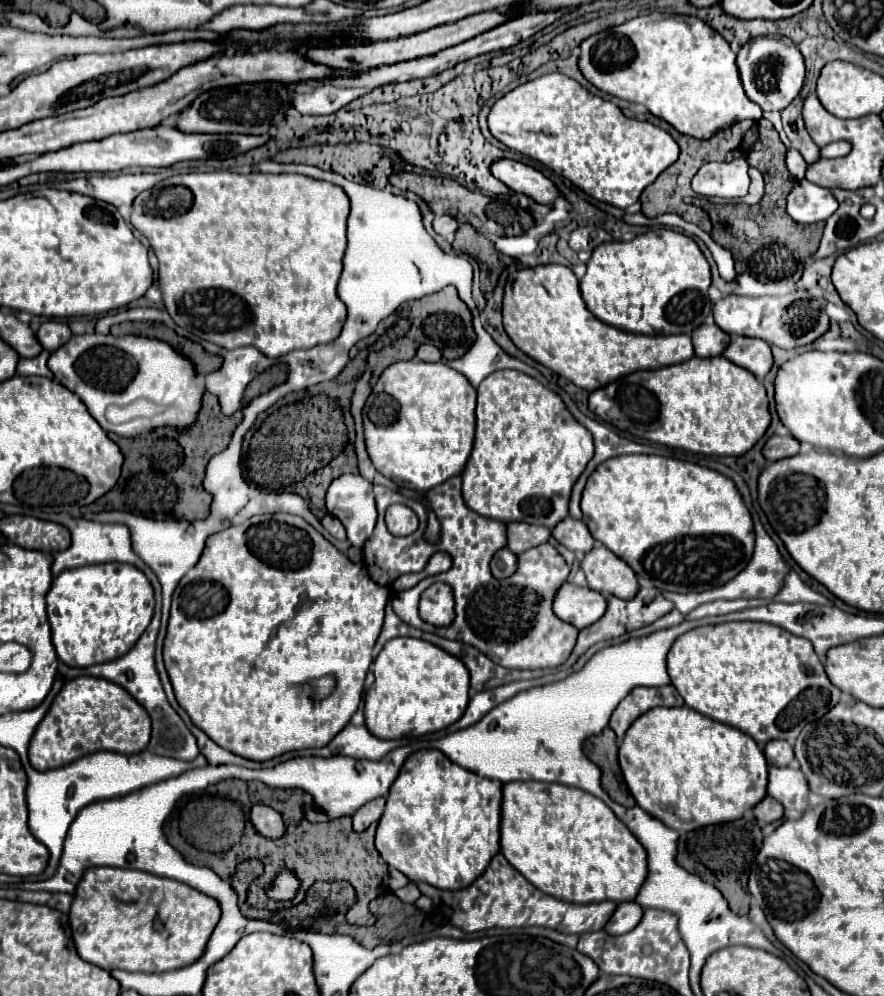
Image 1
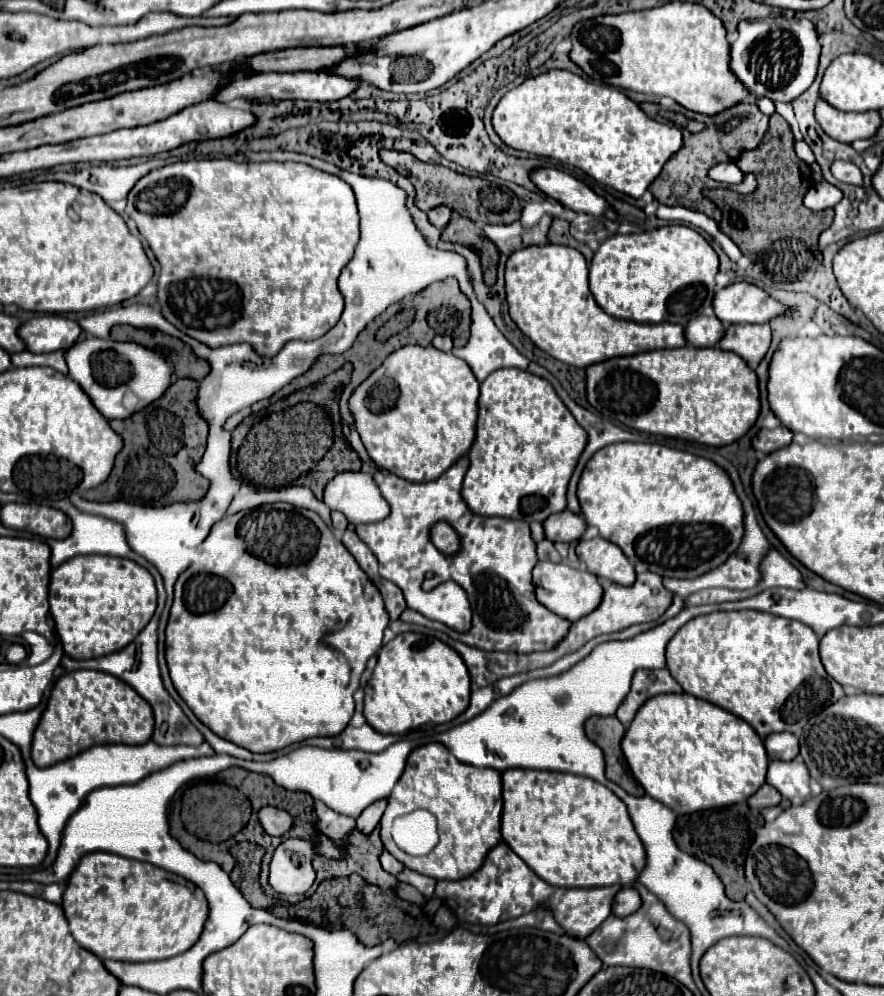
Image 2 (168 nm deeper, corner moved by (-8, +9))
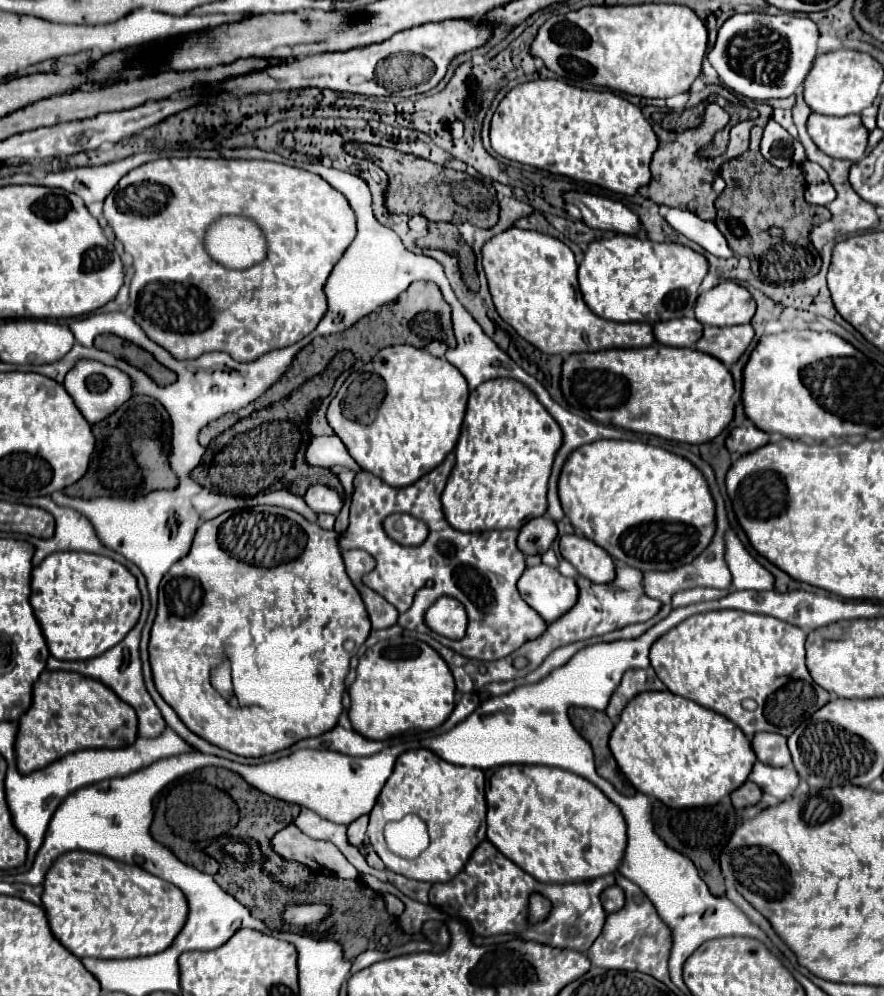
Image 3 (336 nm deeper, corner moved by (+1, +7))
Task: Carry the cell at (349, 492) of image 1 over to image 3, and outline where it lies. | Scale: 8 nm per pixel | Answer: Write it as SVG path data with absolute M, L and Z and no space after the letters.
M315 484L311 486L307 492L305 492L305 502L309 504L311 510L315 510L317 514L319 512L327 512L327 514L339 514L345 500L339 496L337 490L329 488L329 486L323 486L323 484Z

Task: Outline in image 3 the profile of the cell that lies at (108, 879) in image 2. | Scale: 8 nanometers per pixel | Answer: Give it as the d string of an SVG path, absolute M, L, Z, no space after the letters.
M67 852L59 856L59 860L47 872L43 886L43 908L49 916L51 932L77 958L93 956L117 960L159 954L173 944L189 916L187 898L177 886L145 872L141 866L117 862L103 854Z

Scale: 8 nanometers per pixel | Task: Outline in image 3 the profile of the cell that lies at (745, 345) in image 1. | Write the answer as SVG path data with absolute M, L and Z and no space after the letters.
M751 324L725 326L725 328L705 326L703 336L697 342L697 350L719 358L727 368L731 368L745 354L749 344L753 342L753 336L755 330Z

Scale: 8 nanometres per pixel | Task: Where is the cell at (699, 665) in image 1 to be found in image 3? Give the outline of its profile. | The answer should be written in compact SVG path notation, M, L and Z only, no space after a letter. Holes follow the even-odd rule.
M737 610L703 612L687 618L651 646L651 666L659 674L659 680L673 694L687 696L689 700L723 714L735 722L747 738L751 738L755 732L775 732L789 736L803 720L807 720L831 700L827 690L819 688L817 694L813 686L813 678L805 664L805 638L805 630L783 620L775 620L773 616ZM747 700L753 702L753 708L745 706Z

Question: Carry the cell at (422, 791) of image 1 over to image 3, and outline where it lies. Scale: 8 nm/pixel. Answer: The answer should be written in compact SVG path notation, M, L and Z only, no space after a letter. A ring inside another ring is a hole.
M425 748L409 750L397 758L395 770L369 814L371 818L367 826L367 838L379 858L385 862L387 870L423 882L447 882L455 878L459 870L463 870L467 858L471 856L471 850L475 850L475 846L485 840L485 804L483 770L451 766ZM405 814L417 814L419 818L423 818L431 836L429 848L415 860L403 860L391 854L383 838L383 826L389 820L403 818Z

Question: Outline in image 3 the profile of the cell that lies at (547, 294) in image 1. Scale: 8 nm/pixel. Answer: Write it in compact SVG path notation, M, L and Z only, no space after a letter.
M521 228L505 230L483 246L483 268L485 268L489 290L491 290L499 316L509 326L513 326L521 338L525 338L527 342L531 342L535 348L539 348L545 354L567 356L567 354L577 354L577 352L597 352L597 350L609 350L609 348L639 348L639 346L655 344L655 334L653 334L651 324L609 322L605 318L599 318L587 308L577 286L575 256L561 240L553 236L521 230Z

